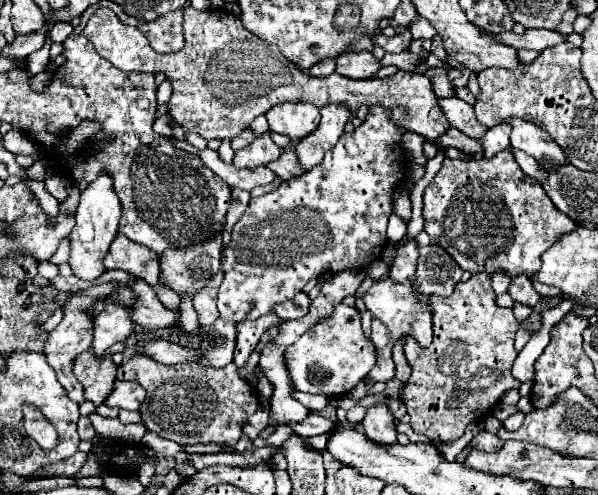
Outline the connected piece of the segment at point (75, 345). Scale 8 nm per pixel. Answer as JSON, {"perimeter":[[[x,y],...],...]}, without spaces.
{"perimeter":[[[110,280],[110,282],[102,282],[102,284],[96,284],[96,286],[90,286],[90,288],[82,290],[82,292],[72,292],[68,296],[68,302],[64,304],[64,318],[62,318],[62,322],[50,332],[50,338],[44,344],[44,354],[48,358],[48,364],[56,370],[56,376],[58,376],[60,384],[66,388],[68,398],[74,400],[74,402],[78,402],[78,404],[86,402],[86,398],[84,398],[84,388],[80,386],[80,382],[72,374],[72,360],[80,352],[88,350],[88,346],[92,344],[92,314],[88,310],[98,300],[110,296],[116,290],[116,286],[118,286],[118,282],[116,280]]]}

